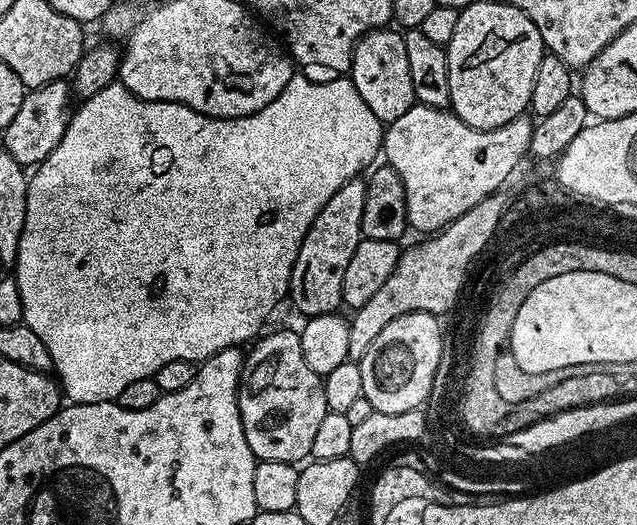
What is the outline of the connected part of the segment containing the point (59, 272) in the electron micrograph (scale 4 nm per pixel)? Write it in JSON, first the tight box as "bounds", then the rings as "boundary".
{"bounds":[16,73,384,404],"boundary":[[[295,73],[276,101],[239,119],[217,119],[193,111],[183,103],[141,99],[120,81],[109,83],[90,99],[81,100],[80,106],[79,111],[77,108],[71,114],[64,137],[60,137],[60,145],[56,145],[29,176],[28,213],[16,264],[20,301],[24,305],[22,323],[44,341],[54,362],[53,374],[71,404],[117,401],[132,381],[151,378],[161,367],[168,365],[168,361],[192,361],[201,365],[224,349],[249,344],[263,330],[261,327],[277,309],[278,302],[287,298],[298,251],[320,209],[328,205],[332,193],[336,193],[340,185],[361,176],[361,171],[365,172],[377,155],[379,158],[384,147],[384,124],[368,105],[364,105],[364,97],[356,93],[356,85],[346,77],[330,77],[327,83],[313,83],[302,73]]]}

